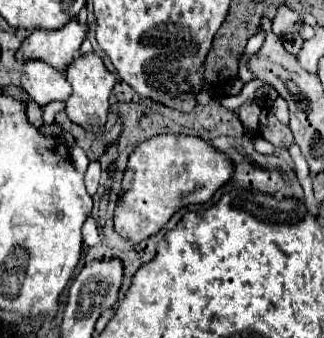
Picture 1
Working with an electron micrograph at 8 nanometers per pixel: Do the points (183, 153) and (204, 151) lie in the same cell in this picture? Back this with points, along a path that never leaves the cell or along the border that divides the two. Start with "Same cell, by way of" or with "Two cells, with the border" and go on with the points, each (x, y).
Same cell, by way of (194, 155)

